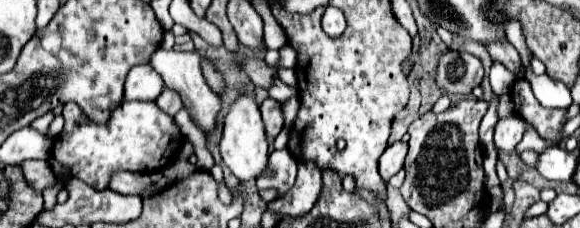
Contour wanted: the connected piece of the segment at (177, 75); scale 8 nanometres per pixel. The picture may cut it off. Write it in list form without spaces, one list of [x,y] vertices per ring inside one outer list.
[[[158,49],[152,59],[150,65],[162,75],[166,87],[174,89],[180,93],[184,107],[188,109],[190,117],[194,119],[194,123],[208,135],[214,127],[216,127],[216,119],[220,113],[220,99],[210,91],[210,87],[206,85],[202,71],[200,71],[200,55],[198,51],[190,51],[190,53],[182,53],[182,51],[166,51],[166,49]]]

